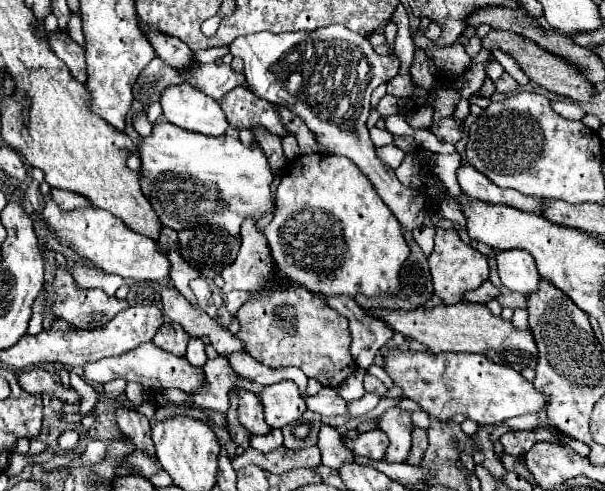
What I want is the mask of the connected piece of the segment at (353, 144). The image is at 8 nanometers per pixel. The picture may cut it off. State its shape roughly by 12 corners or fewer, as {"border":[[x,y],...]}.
{"border":[[339,24],[231,42],[247,88],[355,162],[405,232],[423,192],[377,158],[371,92],[399,72]]}

